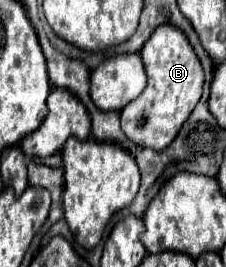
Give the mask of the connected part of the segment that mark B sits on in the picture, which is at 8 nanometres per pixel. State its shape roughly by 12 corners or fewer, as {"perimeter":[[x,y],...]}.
{"perimeter":[[157,27],[147,87],[121,111],[135,145],[161,151],[201,99],[187,35]]}

